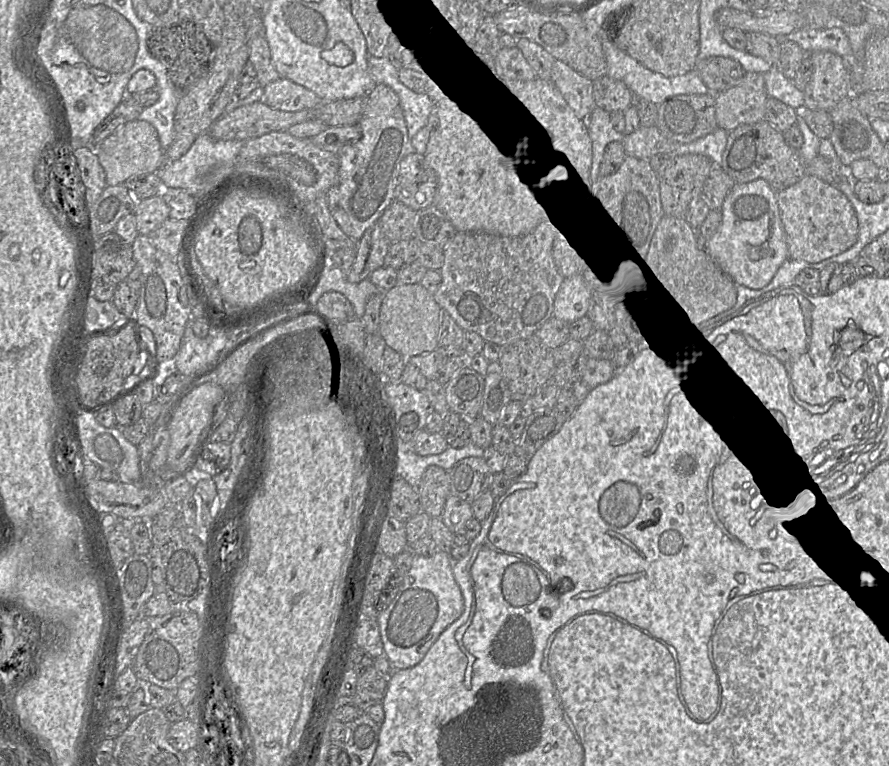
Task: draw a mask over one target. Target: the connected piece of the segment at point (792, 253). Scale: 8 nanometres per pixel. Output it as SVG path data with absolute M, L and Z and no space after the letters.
M813 176L776 193L786 235L788 260L819 263L850 249L858 239L858 220L849 199L834 186Z

